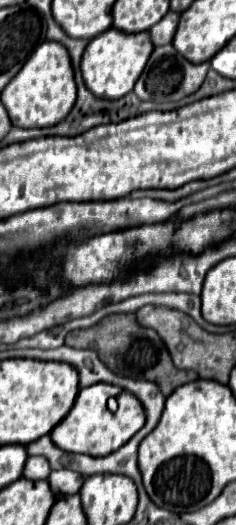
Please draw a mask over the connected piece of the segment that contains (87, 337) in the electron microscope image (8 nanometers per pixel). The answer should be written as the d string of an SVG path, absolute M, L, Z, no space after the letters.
M112 314L88 330L74 330L66 336L66 344L74 348L96 350L102 356L102 362L108 364L108 368L116 374L122 374L128 378L154 380L158 388L164 392L164 396L170 396L176 388L180 388L180 384L188 384L198 378L198 374L192 370L178 370L172 364L168 348L160 340L158 332L140 326L134 314Z

